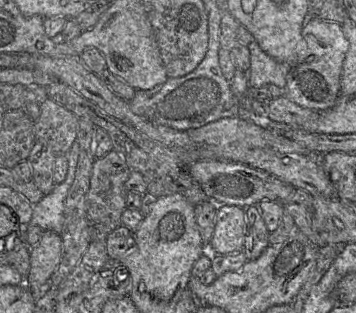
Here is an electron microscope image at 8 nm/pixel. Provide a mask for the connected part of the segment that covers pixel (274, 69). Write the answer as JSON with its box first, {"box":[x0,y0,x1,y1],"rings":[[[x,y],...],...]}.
{"box":[248,40,290,90],"rings":[[[254,40],[248,45],[250,51],[250,74],[249,88],[250,90],[277,85],[283,89],[286,86],[286,76],[290,69],[289,64],[278,62],[274,58],[266,54]]]}

